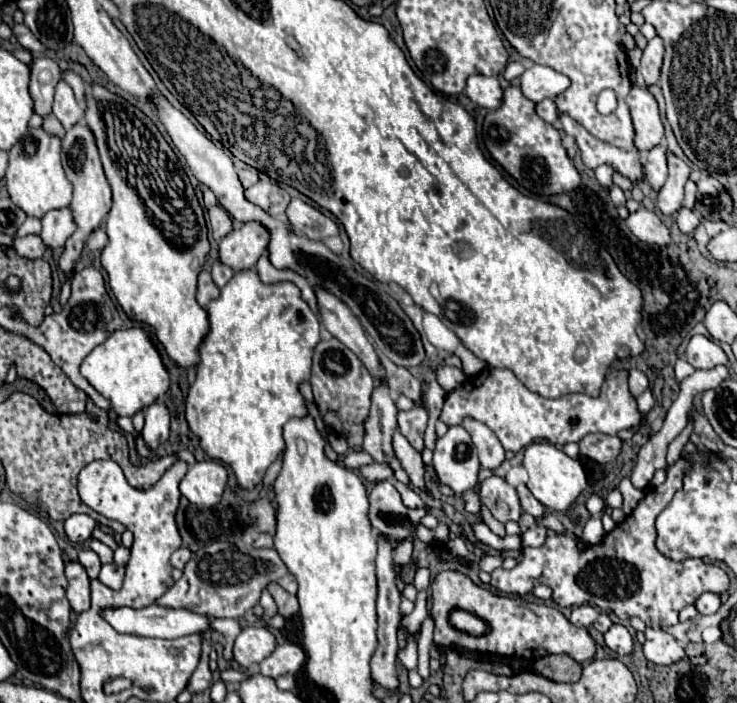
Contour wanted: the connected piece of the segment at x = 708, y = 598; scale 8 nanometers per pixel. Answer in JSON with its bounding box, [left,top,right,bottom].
[695,593,721,615]

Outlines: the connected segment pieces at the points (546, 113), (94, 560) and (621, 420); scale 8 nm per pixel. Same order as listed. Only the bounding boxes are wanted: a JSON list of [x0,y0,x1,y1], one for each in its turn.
[[535,99,557,125],[77,549,101,579],[439,367,641,453]]

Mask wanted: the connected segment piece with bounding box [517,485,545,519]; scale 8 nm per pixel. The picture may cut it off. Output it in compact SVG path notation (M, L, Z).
M519 485L517 487L517 493L519 493L519 499L521 499L521 507L525 509L525 513L541 519L543 513L545 513L545 507L531 495L531 491L525 487L525 485Z

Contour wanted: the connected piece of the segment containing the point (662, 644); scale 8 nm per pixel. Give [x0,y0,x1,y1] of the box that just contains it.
[643,627,685,665]

